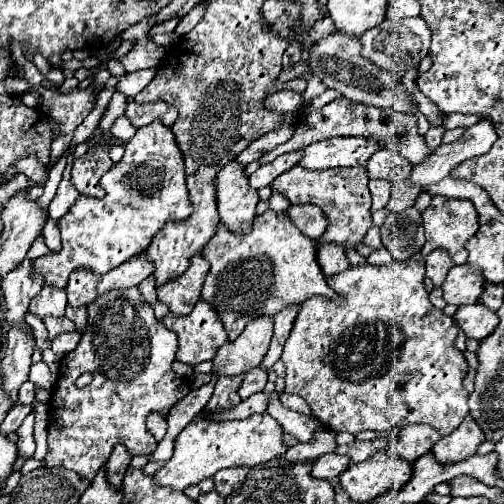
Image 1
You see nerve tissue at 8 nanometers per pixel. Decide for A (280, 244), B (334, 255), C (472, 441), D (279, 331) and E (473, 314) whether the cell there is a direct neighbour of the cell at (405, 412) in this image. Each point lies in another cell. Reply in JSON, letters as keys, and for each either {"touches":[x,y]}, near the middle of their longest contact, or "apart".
{"A":{"touches":[325,297]},"B":{"touches":[340,273]},"C":{"touches":[456,427]},"D":{"touches":[290,331]},"E":{"touches":[454,324]}}

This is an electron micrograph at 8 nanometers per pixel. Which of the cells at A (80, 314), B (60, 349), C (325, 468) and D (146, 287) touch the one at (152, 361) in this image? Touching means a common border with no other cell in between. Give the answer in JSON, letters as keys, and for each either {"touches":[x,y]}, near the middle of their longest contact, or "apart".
{"A":{"touches":[86,320]},"B":{"touches":[72,349]},"C":"apart","D":{"touches":[143,297]}}

